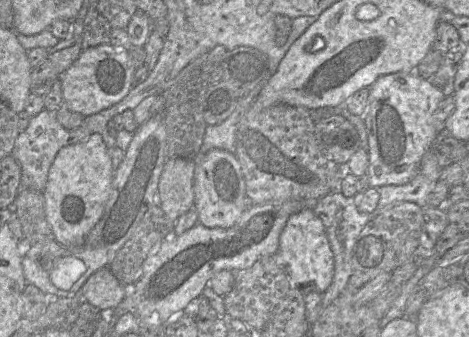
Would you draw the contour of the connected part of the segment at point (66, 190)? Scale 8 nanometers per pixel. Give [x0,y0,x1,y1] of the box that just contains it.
[43,133,114,247]

